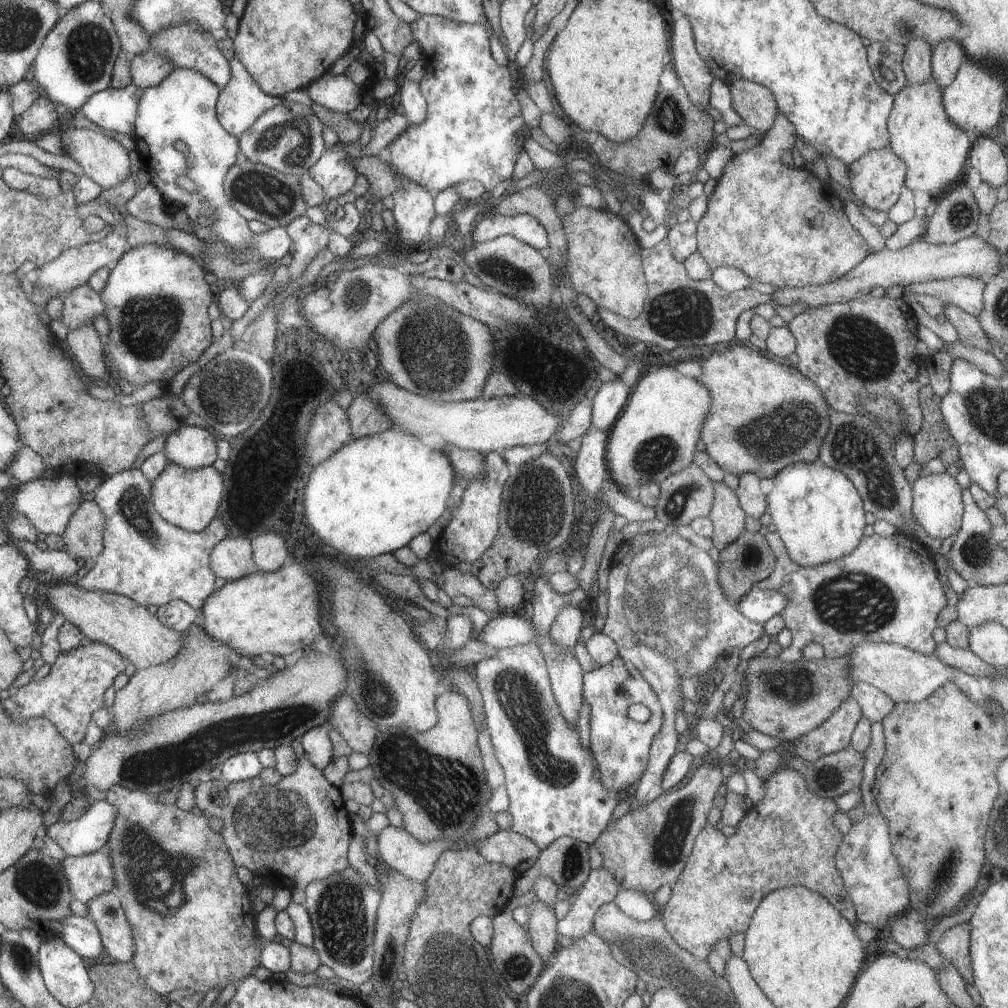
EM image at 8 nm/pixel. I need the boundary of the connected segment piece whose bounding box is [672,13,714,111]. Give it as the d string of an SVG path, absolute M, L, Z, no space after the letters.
M677 13L674 21L673 65L680 84L692 104L700 111L709 106L710 86L714 80L704 58L697 52L688 16Z

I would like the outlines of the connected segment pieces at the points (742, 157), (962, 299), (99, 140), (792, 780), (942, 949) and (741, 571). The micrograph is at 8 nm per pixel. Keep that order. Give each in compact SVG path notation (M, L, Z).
M778 112L774 126L750 150L732 156L718 178L716 188L708 197L708 210L697 223L697 252L712 270L720 266L736 268L753 282L779 288L802 288L806 284L827 284L851 272L868 256L868 244L846 220L840 195L830 197L832 184L816 178L804 167L788 168L782 164L782 154L793 150L797 140L796 127Z
M964 276L926 283L912 282L910 286L904 286L904 294L932 296L943 303L954 304L954 306L964 309L974 318L978 318L984 310L984 290L985 284L981 279Z
M66 124L60 131L65 153L68 154L83 169L85 176L98 184L102 190L114 188L130 180L130 160L128 152L120 142L114 142L112 138L104 136L102 132L94 132L92 128L76 128Z
M782 768L765 782L766 796L756 804L735 827L732 836L724 836L715 826L707 825L696 839L693 853L688 859L680 879L671 886L672 898L659 909L658 917L674 941L696 956L707 961L710 952L723 939L730 939L736 932L746 933L753 921L754 910L760 906L762 898L773 891L790 886L802 886L818 892L830 904L836 906L847 920L857 920L857 910L853 898L845 886L845 880L837 868L837 853L844 843L844 837L834 826L834 814L838 811L835 801L818 796L809 788L805 777L796 770Z
M964 922L946 930L937 942L937 950L952 964L966 985L972 985L973 970L969 954L970 924Z
M745 531L732 542L732 545L726 546L720 552L721 588L729 600L734 601L734 604L740 604L756 584L773 575L776 558L770 548L762 534Z

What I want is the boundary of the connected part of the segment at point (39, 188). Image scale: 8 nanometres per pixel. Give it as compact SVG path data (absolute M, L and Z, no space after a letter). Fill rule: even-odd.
M5 168L3 179L6 183L18 191L32 193L34 195L52 199L58 197L61 192L59 182L52 179L43 179L38 176L24 174L16 168Z

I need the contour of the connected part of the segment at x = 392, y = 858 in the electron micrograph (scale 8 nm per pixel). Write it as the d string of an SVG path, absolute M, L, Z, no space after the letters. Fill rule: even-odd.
M391 825L380 830L376 836L381 864L390 866L410 880L424 883L437 869L442 852L455 849L456 846L455 843L444 842L444 840L422 844L412 833Z

